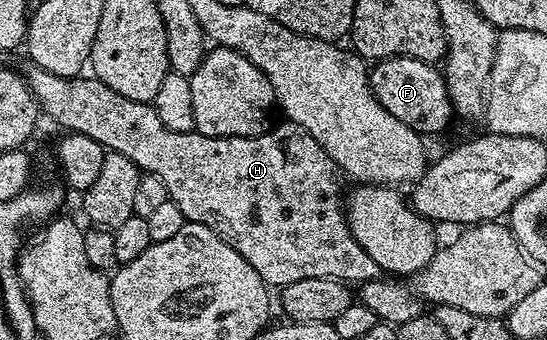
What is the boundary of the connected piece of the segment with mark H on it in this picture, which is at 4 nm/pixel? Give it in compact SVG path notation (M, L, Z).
M24 60L24 63L18 66L18 70L19 73L23 74L30 92L36 98L36 103L40 105L41 111L47 117L49 114L58 125L65 126L63 128L65 131L74 134L85 134L94 140L98 140L98 144L102 144L105 151L126 156L141 172L158 176L158 180L162 180L162 184L166 184L166 192L169 199L178 203L182 208L182 216L185 222L202 224L206 228L213 230L222 240L226 240L226 244L230 244L230 248L237 250L242 256L242 260L246 260L246 264L250 264L250 268L254 268L254 272L258 272L258 276L262 276L262 280L269 288L283 288L294 284L294 280L310 280L314 276L337 278L340 282L349 284L372 282L375 278L381 277L380 266L374 264L374 260L370 260L370 252L366 252L366 248L362 248L362 244L358 244L358 240L354 240L352 229L348 226L348 216L345 203L342 201L342 194L340 198L341 175L338 173L336 163L324 151L322 144L318 144L318 140L314 140L314 136L310 136L310 132L306 132L306 128L284 120L281 121L281 126L273 125L265 130L264 133L255 134L249 138L211 138L195 132L170 132L170 128L166 128L166 124L162 124L162 120L158 120L158 112L155 105L139 102L138 100L126 100L126 96L122 96L119 92L114 92L114 88L102 84L95 76L77 76L75 78L54 76L54 72L46 72L31 60Z

